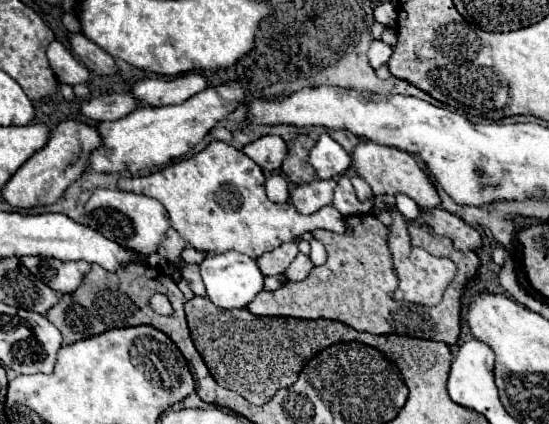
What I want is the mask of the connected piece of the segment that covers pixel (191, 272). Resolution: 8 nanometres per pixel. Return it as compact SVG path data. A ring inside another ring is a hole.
M190 264L190 266L182 266L182 278L190 284L192 292L196 296L206 296L206 288L202 286L202 278L200 278L200 268Z

